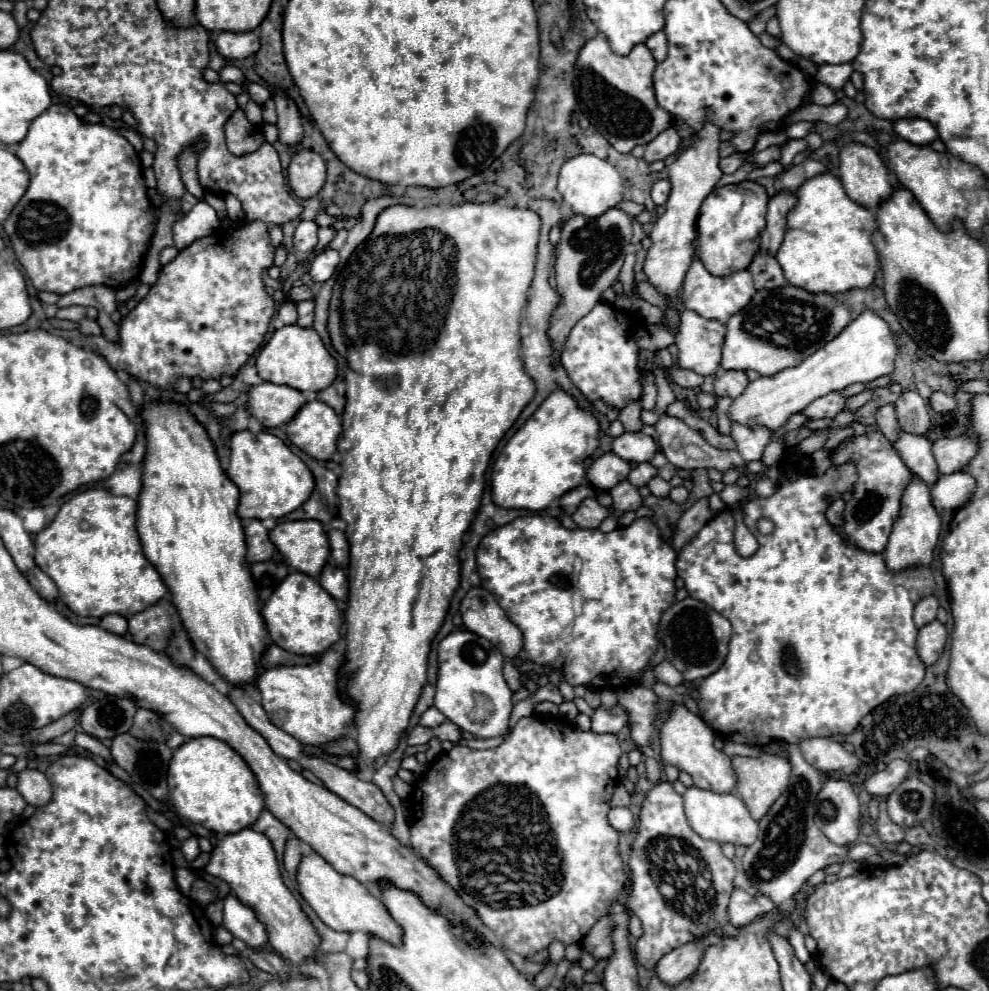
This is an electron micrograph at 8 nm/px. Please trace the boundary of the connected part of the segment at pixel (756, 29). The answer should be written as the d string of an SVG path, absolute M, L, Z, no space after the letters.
M771 6L771 8L763 10L759 16L755 16L755 18L749 22L751 32L753 32L755 36L761 36L761 34L765 32L765 24L767 24L767 20L769 20L769 18L773 18L773 16L775 16L775 6Z

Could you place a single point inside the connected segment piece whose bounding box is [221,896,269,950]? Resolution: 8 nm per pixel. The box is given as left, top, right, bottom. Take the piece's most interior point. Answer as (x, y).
(241, 921)

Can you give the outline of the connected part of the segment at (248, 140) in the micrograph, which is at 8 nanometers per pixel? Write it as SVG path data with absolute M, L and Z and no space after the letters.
M237 110L229 122L225 124L225 136L227 136L227 148L235 156L243 156L249 152L255 152L265 140L257 126L253 126L243 110Z

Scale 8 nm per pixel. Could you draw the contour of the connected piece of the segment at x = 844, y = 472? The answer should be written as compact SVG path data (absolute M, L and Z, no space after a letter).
M809 460L809 466L787 466L787 468L781 468L783 472L791 472L795 474L793 480L785 480L783 484L777 486L777 490L767 496L767 498L761 498L761 496L753 496L753 498L747 498L747 502L741 506L741 514L743 514L743 522L747 524L747 528L751 532L759 532L757 530L757 522L761 518L765 520L771 520L775 530L771 534L757 534L757 542L759 542L759 550L757 554L749 556L749 558L743 558L737 554L735 550L735 544L733 544L733 528L735 528L735 522L733 522L733 512L731 508L725 508L721 510L717 516L713 516L677 554L677 574L679 578L683 578L683 582L687 584L687 590L689 590L689 596L705 602L707 606L711 606L713 610L717 610L719 614L723 614L731 626L733 626L733 636L731 636L731 642L729 642L729 654L723 662L723 666L707 676L701 684L699 684L699 692L701 692L701 698L699 698L699 708L701 708L701 718L705 720L705 724L709 724L719 736L723 738L731 738L733 742L745 742L749 746L765 746L773 740L787 740L787 742L799 742L803 738L809 738L809 736L835 736L835 734L851 734L859 720L863 716L867 716L873 708L881 706L883 702L887 702L891 696L899 696L899 694L907 694L911 692L913 688L917 688L925 676L925 664L917 658L917 652L915 652L915 638L917 638L917 628L913 624L913 608L915 604L923 598L923 596L931 596L935 594L935 580L933 580L933 574L927 566L911 566L911 568L905 568L901 572L891 572L887 566L885 566L885 560L881 554L871 554L871 552L863 552L861 548L855 548L851 544L847 544L841 534L835 532L835 528L829 524L829 520L825 518L825 512L829 508L829 504L837 498L841 498L841 494L845 492L851 492L853 486L855 486L855 480L857 480L857 468L855 468L855 462L847 462L847 464L839 464L839 466L831 466L827 468L823 474L817 474L815 470L815 464Z

